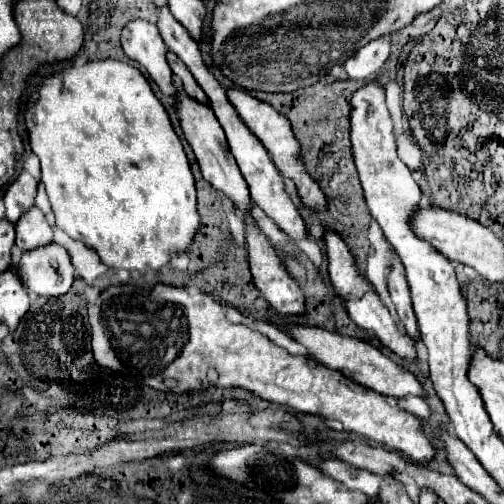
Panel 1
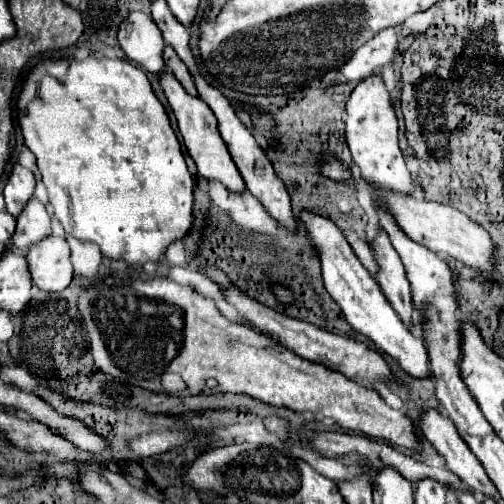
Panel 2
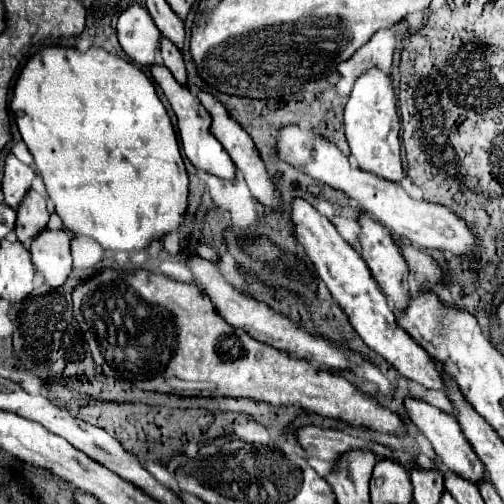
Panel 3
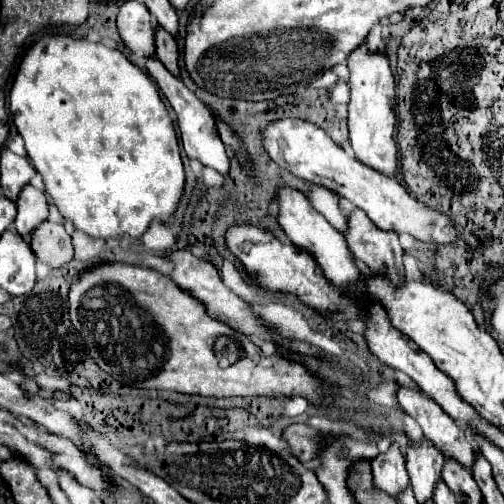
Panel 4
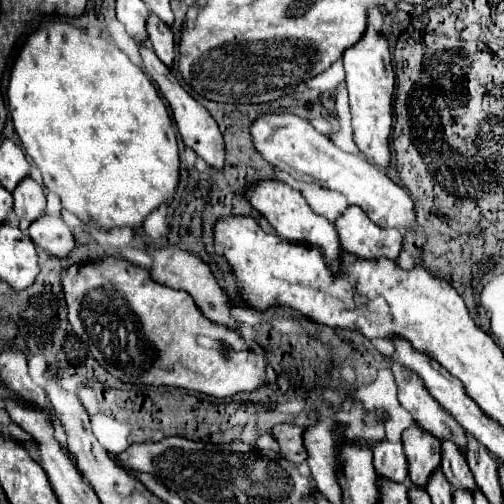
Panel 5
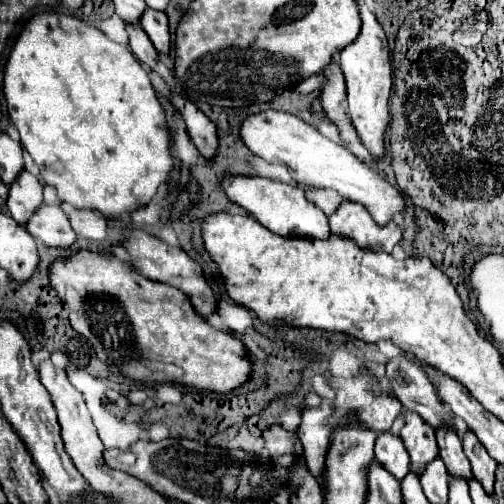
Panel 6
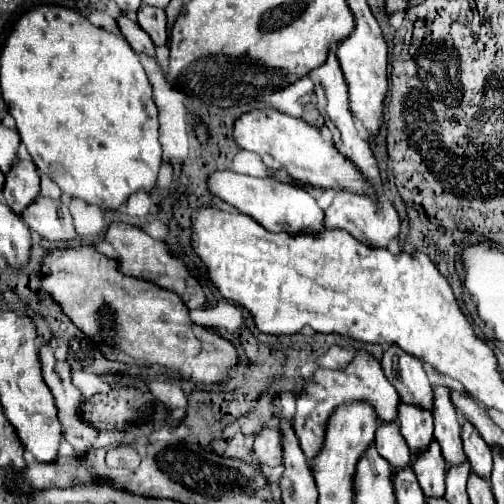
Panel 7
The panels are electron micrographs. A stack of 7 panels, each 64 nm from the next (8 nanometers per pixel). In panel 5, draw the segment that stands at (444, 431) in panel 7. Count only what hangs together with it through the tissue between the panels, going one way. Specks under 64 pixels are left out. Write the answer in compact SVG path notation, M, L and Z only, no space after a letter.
M442 440L442 472L446 476L446 480L450 482L452 488L464 488L468 492L474 492L476 490L476 482L474 482L474 476L468 468L468 462L466 458L460 454L460 450L456 448L454 442L450 440Z

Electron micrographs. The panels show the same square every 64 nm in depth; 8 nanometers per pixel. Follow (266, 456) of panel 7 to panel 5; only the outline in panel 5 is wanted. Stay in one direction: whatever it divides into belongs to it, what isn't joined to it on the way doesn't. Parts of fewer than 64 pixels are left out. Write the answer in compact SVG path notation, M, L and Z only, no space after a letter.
M296 424L274 426L274 438L280 444L280 454L294 464L302 464L308 458L302 434L304 434L304 428Z

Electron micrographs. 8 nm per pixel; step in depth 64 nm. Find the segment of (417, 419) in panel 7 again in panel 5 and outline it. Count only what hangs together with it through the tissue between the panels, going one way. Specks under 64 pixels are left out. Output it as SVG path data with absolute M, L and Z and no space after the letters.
M414 424L412 428L404 430L402 444L408 460L410 482L418 488L424 488L428 476L432 476L432 472L440 468L440 460L442 460L440 442L426 430L422 430L418 424Z

